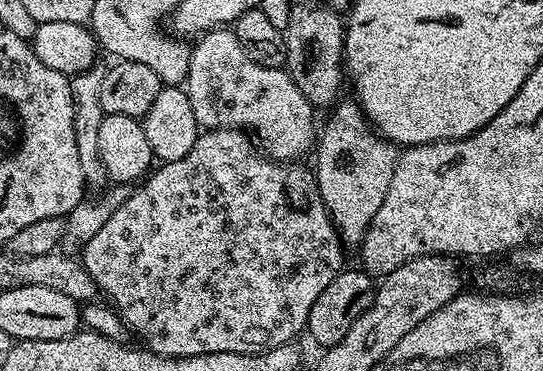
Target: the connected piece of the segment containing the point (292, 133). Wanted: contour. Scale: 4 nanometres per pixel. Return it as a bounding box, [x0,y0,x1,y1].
[183,28,315,162]

